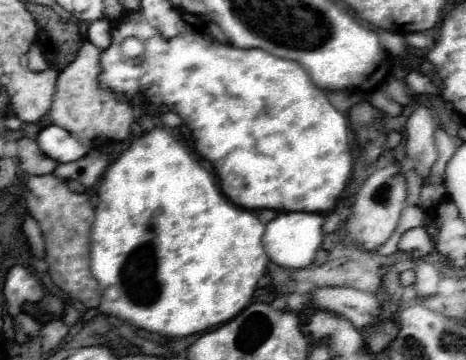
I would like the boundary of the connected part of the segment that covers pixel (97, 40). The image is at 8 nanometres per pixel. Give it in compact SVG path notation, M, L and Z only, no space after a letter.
M107 19L93 21L93 23L89 25L89 29L87 29L87 39L89 39L95 47L105 49L105 47L109 47L109 43L111 43L109 31L111 31L111 23L109 23Z

